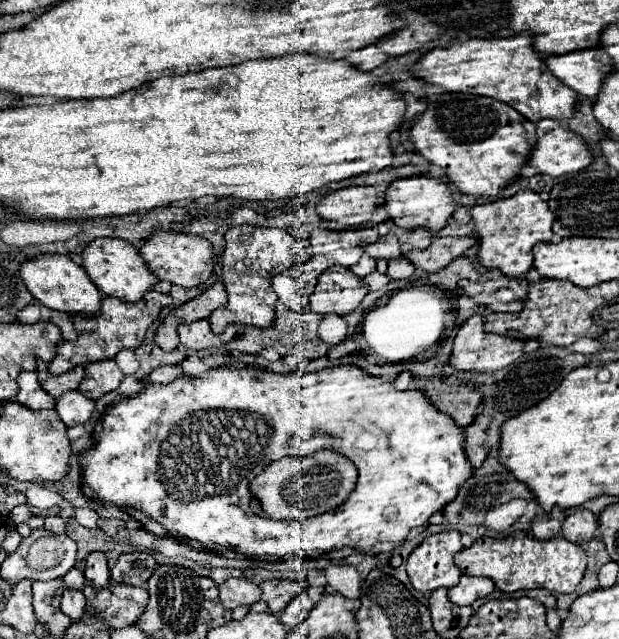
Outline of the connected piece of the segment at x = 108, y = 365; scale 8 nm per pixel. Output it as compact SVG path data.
M115 359L87 363L85 377L79 385L79 391L87 393L87 397L91 397L91 399L99 399L101 395L117 389L121 379L123 379L123 373L117 367Z

